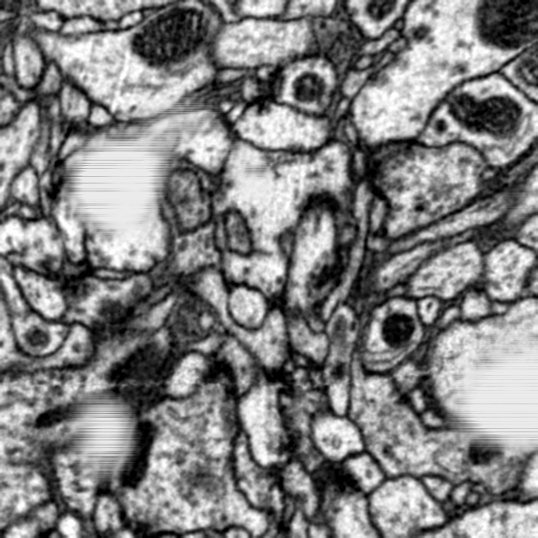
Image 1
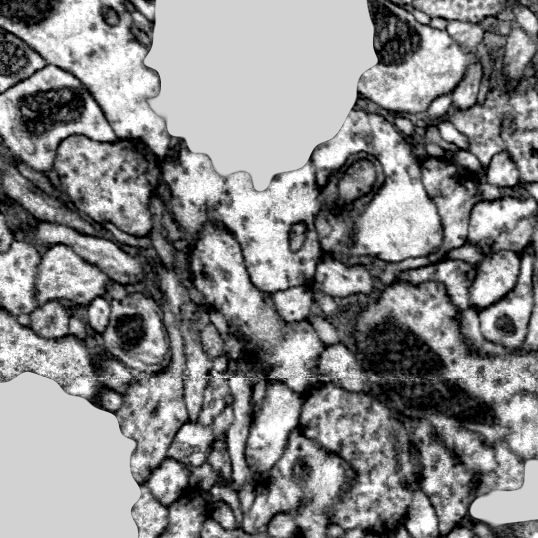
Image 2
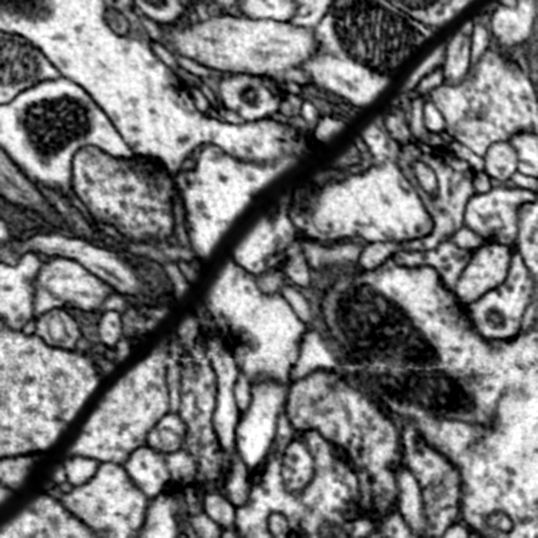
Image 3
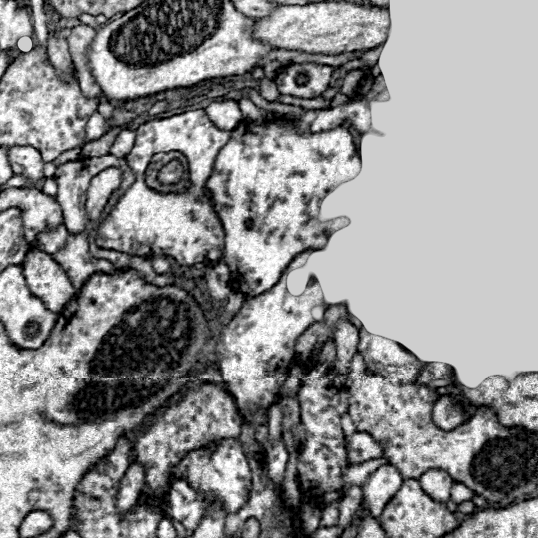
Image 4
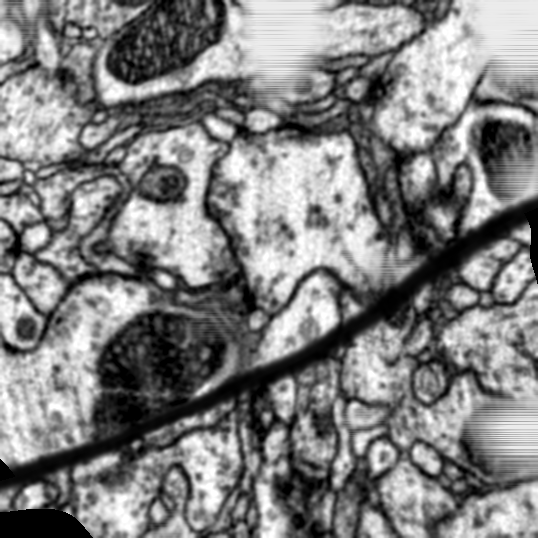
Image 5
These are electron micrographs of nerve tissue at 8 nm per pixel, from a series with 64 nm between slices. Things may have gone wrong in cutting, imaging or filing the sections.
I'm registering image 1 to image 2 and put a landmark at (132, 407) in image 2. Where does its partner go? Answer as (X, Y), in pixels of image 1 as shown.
(401, 404)

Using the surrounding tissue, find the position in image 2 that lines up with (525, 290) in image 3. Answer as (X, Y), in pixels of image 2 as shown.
(533, 297)

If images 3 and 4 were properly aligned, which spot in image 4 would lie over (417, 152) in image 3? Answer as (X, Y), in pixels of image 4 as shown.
(107, 164)

